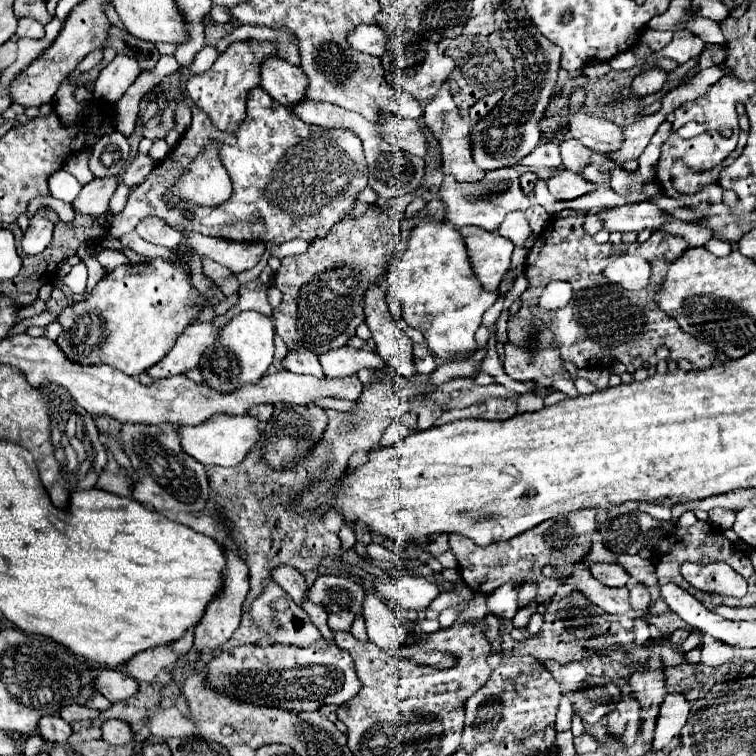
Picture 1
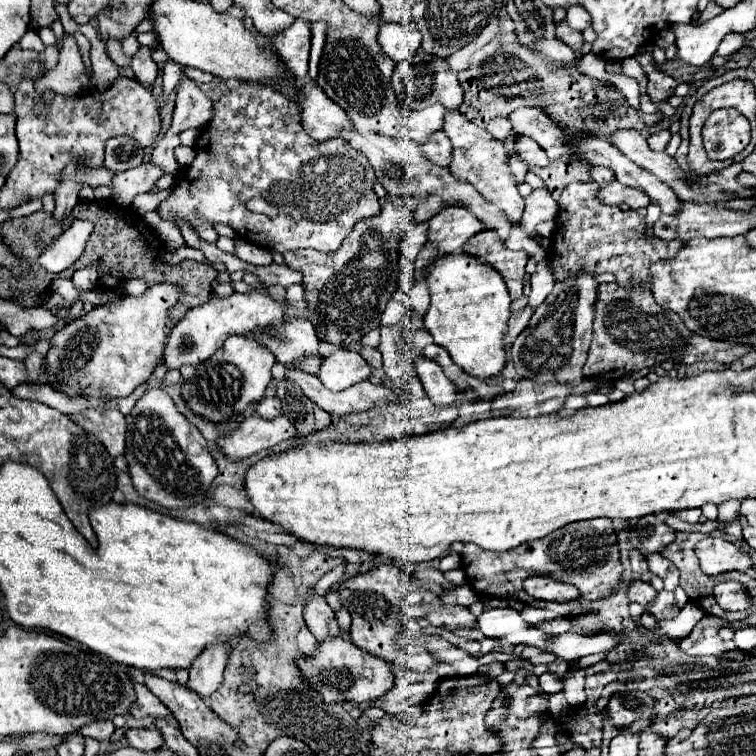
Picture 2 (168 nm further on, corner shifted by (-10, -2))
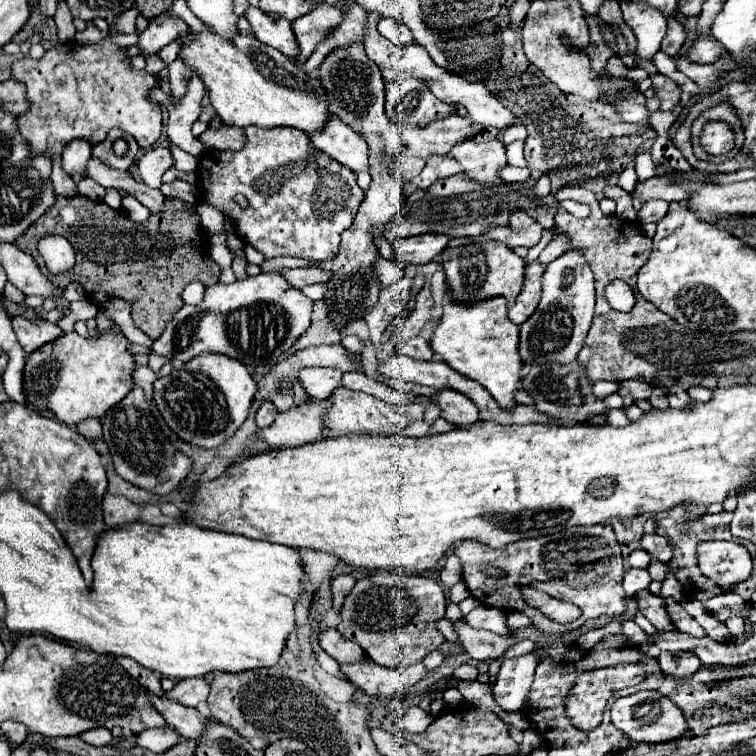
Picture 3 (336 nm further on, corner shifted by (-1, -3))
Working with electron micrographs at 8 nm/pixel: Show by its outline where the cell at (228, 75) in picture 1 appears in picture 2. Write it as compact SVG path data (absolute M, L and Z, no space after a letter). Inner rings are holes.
M295 20L291 28L281 32L279 36L273 36L271 42L277 48L283 62L287 62L287 68L293 72L293 76L297 80L303 80L307 76L309 64L311 24L305 20Z

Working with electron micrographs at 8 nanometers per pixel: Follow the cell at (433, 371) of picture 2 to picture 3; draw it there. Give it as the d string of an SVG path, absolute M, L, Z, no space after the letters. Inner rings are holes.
M438 389L432 395L432 401L442 409L442 417L458 427L468 427L478 421L476 405L462 393L452 389Z

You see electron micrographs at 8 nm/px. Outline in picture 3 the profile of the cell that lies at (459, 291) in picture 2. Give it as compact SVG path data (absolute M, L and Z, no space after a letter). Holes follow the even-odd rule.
M446 289L442 301L444 311L430 337L432 351L454 371L488 389L502 409L512 409L516 405L514 393L520 389L518 381L522 377L522 359L518 355L520 327L508 319L506 299L490 297L486 301L478 301L478 305L462 305L460 301L454 301L454 295Z

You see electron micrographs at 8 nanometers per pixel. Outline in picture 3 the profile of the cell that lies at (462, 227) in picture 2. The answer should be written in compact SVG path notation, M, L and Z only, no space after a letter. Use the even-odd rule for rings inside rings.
M424 233L418 237L398 239L394 243L396 261L402 265L406 265L406 263L414 263L414 265L430 263L436 255L440 255L444 251L448 241L450 241L450 235L430 235L430 233Z

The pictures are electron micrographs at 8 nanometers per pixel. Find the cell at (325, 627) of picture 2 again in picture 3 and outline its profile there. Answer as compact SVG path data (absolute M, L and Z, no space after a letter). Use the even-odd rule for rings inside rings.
M322 629L318 635L318 643L338 663L354 663L364 657L362 649L354 641L342 639L342 635L336 629Z

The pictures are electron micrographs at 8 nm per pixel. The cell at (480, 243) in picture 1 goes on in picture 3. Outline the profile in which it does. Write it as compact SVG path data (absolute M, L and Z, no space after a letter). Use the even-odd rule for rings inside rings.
M472 241L468 245L448 245L442 253L446 285L454 293L458 301L482 301L494 295L504 295L508 299L508 307L514 305L522 283L524 283L524 259L518 257L506 245L498 245L494 241Z

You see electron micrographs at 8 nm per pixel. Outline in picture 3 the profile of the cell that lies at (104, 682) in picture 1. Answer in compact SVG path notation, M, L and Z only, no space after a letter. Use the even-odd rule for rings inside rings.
M148 693L148 699L150 699L150 703L154 705L154 709L166 719L166 723L168 723L170 727L174 727L182 737L194 739L194 737L200 737L200 735L202 735L206 717L202 717L196 709L178 705L176 701L162 699L162 697L150 695L150 693Z

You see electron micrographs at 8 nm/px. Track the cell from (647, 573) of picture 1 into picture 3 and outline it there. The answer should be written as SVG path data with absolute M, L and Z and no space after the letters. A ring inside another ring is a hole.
M652 559L650 565L648 565L648 573L650 573L650 577L652 577L650 591L652 591L654 595L660 595L662 581L664 581L666 575L668 575L668 567L666 567L666 563L662 563L662 561L658 561L658 559Z

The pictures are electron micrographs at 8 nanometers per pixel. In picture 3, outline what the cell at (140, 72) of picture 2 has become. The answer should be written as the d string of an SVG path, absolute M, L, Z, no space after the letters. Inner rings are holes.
M168 13L150 19L148 27L138 33L138 47L142 55L154 55L158 53L164 45L174 41L180 33L186 31L186 23L178 17L170 17Z

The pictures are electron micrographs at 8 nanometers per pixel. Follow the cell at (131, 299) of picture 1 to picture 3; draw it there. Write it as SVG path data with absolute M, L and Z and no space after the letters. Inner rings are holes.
M118 325L114 329L90 335L88 339L80 337L76 331L62 333L58 339L42 345L40 349L28 355L24 367L24 393L28 397L28 403L34 409L44 407L54 411L56 419L70 427L84 421L86 417L104 417L104 413L110 407L118 405L118 401L122 401L122 397L126 397L126 393L130 393L130 389L134 387L132 373L138 365L134 361L134 353L130 351L130 347L132 343L126 339L126 335L120 331Z

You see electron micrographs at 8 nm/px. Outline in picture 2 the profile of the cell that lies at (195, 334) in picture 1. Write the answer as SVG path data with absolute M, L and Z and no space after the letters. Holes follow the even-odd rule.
M255 288L245 294L233 292L227 298L211 296L209 302L191 308L169 332L163 354L167 368L179 368L181 364L195 366L199 362L205 362L233 334L257 340L261 346L269 348L275 360L281 364L297 364L307 356L319 354L319 340L315 336L313 324L305 318L293 318L285 324L283 302L273 300L267 292L263 292L263 288Z

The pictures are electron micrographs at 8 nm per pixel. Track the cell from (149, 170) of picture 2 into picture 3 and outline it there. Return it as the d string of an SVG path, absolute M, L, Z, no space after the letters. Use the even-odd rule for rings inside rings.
M156 147L146 151L138 161L136 161L136 173L134 177L142 179L148 187L160 189L162 185L162 175L166 169L172 167L172 157L166 147Z

